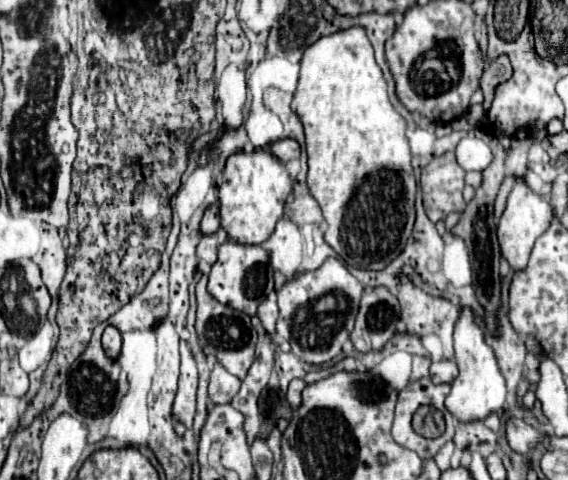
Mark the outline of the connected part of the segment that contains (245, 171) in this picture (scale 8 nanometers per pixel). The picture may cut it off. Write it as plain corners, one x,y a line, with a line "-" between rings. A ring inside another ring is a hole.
254,149
252,153
234,153
228,157
218,185
220,193
220,225
226,229
228,237
256,245
264,243
276,227
276,221
284,213
284,201
292,193
292,179
286,165
274,157
268,149

